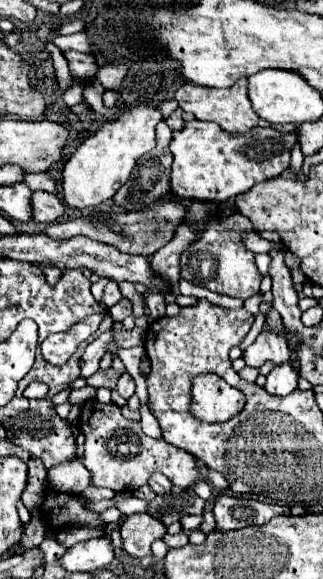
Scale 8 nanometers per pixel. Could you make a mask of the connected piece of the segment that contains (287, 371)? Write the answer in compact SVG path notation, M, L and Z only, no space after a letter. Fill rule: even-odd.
M292 360L276 364L266 376L264 390L274 396L286 396L298 388L298 370L292 366Z

